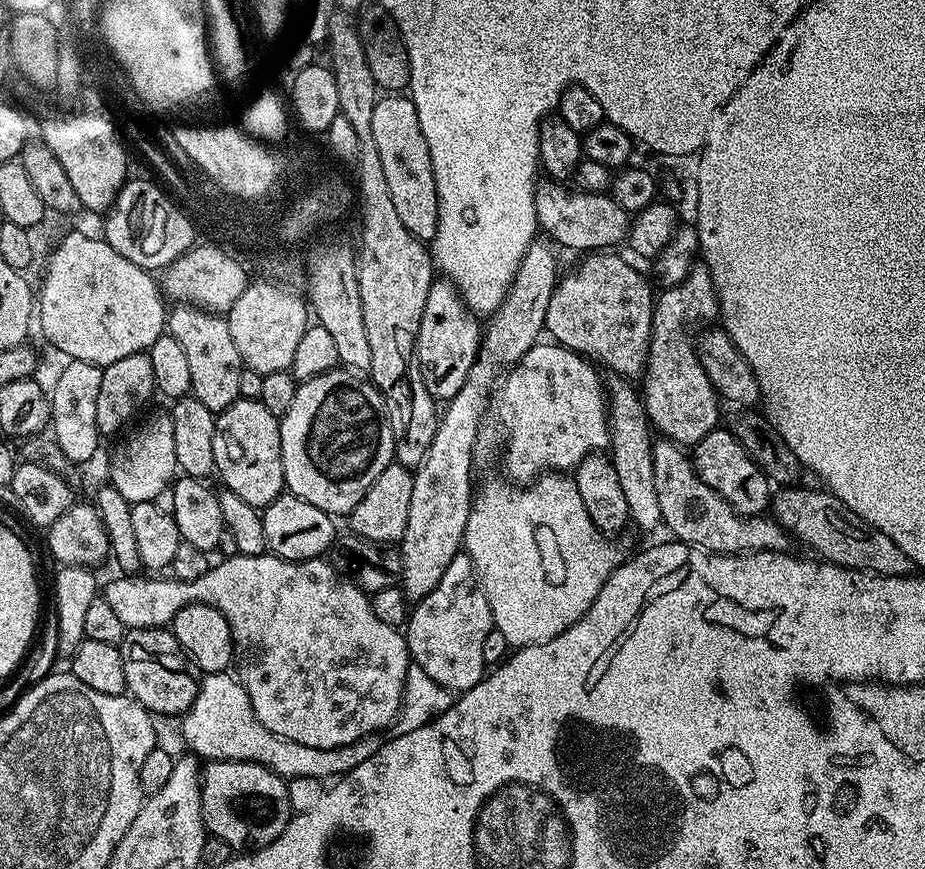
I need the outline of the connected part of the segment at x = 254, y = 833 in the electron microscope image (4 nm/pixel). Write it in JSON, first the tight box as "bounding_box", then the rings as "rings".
{"bounding_box":[200,760,293,850],"rings":[[[213,760],[205,763],[200,777],[202,790],[202,818],[209,837],[217,836],[224,844],[236,848],[232,850],[255,850],[265,848],[286,830],[293,818],[288,793],[288,780],[279,776],[273,768],[257,764],[255,760]]]}

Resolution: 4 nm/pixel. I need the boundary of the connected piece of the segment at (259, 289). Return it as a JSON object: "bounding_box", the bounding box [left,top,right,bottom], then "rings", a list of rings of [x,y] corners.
{"bounding_box":[226,282,310,376],"rings":[[[269,282],[257,283],[249,283],[238,302],[234,302],[226,314],[230,338],[234,338],[234,346],[245,368],[254,370],[260,376],[289,371],[294,362],[294,350],[304,331],[310,327],[309,305],[305,297],[291,287]]]}

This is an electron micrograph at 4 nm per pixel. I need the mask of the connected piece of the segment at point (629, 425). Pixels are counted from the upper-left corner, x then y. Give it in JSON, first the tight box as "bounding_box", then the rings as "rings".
{"bounding_box":[606,378,661,532],"rings":[[[624,378],[609,379],[606,384],[608,398],[608,448],[610,459],[615,472],[618,473],[618,482],[622,485],[622,495],[626,498],[628,514],[633,525],[637,524],[644,532],[652,532],[661,527],[660,511],[658,510],[658,489],[654,487],[654,429],[648,423],[648,415],[644,412],[644,402],[639,391],[631,388],[629,381]]]}

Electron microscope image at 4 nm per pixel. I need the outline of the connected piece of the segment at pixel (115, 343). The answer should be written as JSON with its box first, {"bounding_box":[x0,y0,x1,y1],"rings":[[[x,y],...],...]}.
{"bounding_box":[38,236,166,365],"rings":[[[68,236],[61,242],[60,246],[53,252],[52,258],[48,262],[48,270],[44,276],[44,285],[38,288],[38,328],[44,331],[44,336],[61,352],[62,355],[68,356],[69,361],[81,360],[82,362],[90,362],[91,364],[105,365],[110,362],[119,362],[122,358],[130,358],[130,354],[138,354],[139,352],[147,352],[149,348],[154,346],[154,342],[159,336],[165,335],[166,332],[166,305],[165,297],[162,295],[161,285],[158,283],[151,271],[147,268],[139,268],[134,266],[134,262],[130,262],[126,258],[122,258],[122,254],[118,254],[116,248],[111,248],[108,241],[103,238],[91,240],[88,236]]]}

